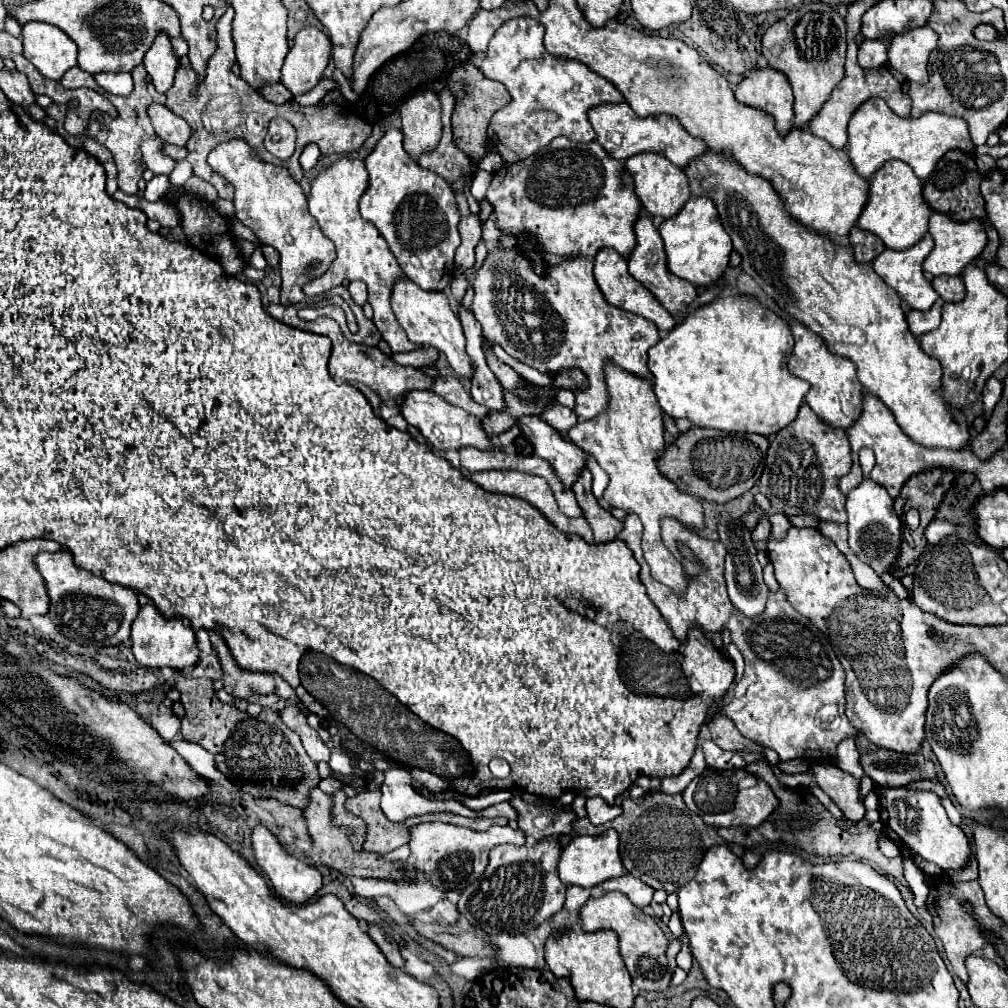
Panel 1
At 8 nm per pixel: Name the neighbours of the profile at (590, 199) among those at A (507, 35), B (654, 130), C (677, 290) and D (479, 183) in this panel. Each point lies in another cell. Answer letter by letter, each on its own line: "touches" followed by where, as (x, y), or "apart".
A: touches (547, 145)
B: touches (608, 152)
C: touches (635, 235)
D: touches (488, 186)

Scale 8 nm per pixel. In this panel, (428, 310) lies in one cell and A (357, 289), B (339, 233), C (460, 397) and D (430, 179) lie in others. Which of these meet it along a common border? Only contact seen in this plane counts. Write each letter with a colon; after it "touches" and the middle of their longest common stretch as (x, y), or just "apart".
A: apart
B: touches (396, 318)
C: touches (458, 377)
D: touches (420, 286)

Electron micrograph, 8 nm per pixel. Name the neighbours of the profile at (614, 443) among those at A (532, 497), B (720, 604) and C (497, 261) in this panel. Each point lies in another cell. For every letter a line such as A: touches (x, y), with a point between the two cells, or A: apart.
A: apart
B: touches (667, 548)
C: touches (607, 386)

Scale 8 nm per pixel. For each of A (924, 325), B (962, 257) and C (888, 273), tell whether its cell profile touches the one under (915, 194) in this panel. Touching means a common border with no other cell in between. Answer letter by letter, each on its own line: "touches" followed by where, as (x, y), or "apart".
A: apart
B: touches (927, 221)
C: touches (909, 247)

